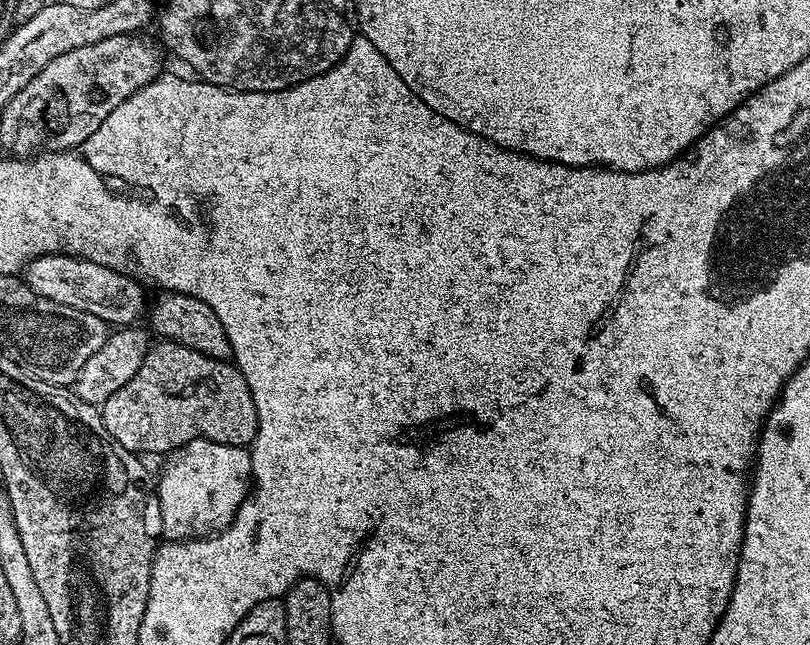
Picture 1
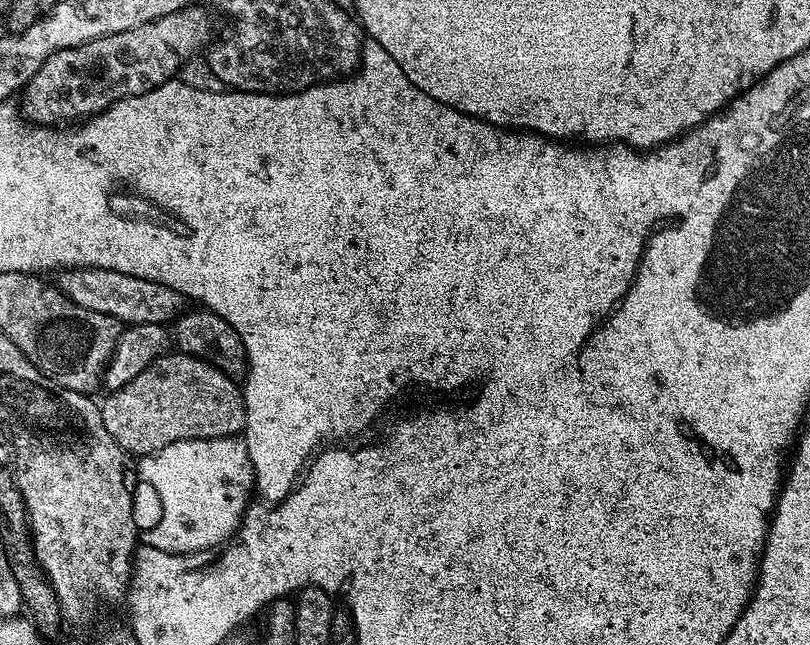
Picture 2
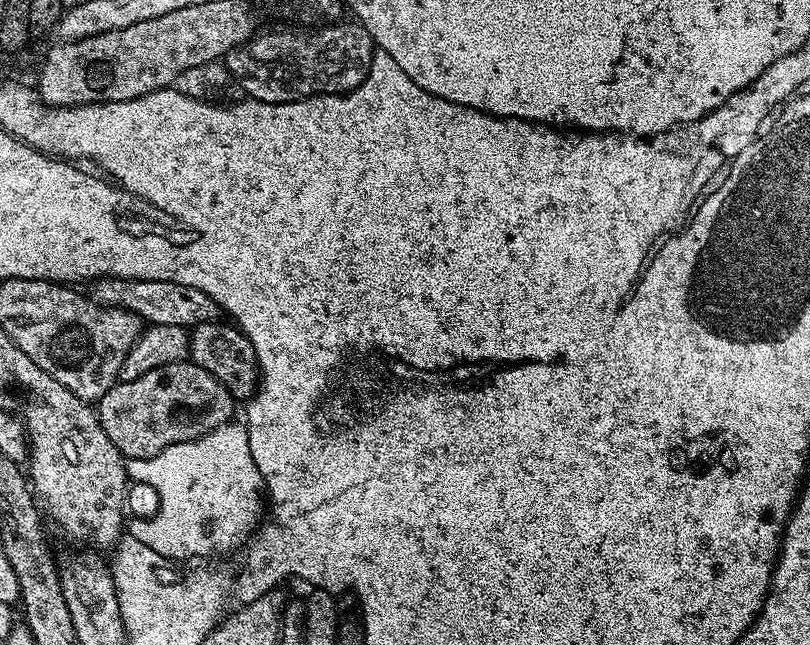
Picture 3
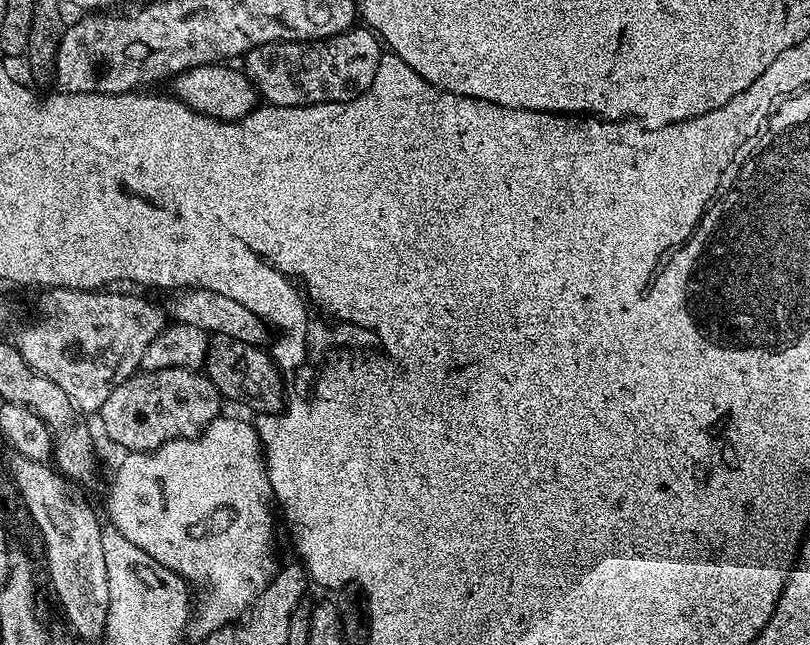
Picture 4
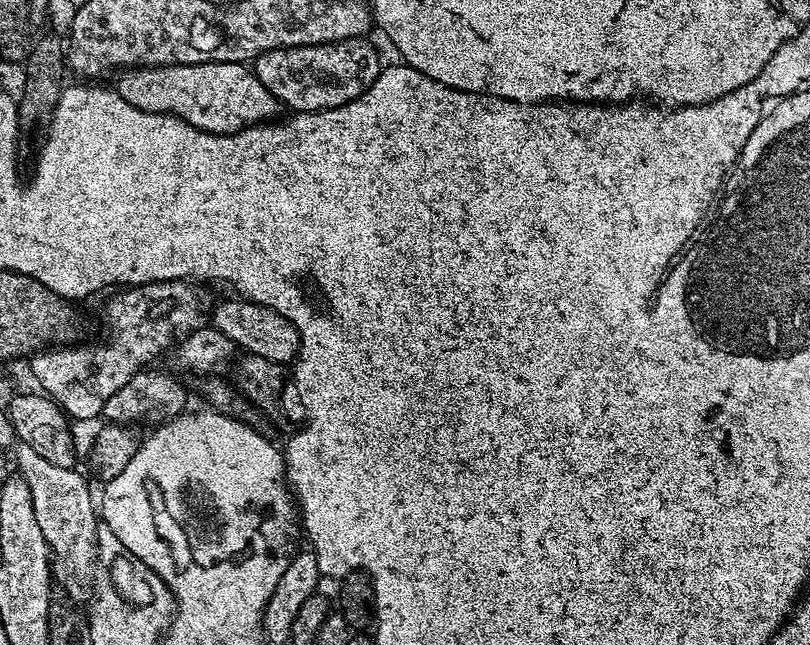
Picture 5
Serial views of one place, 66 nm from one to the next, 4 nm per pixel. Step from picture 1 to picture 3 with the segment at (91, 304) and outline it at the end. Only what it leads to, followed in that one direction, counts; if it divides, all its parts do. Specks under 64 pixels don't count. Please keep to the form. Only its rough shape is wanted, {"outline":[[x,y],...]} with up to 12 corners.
{"outline":[[105,276],[91,299],[149,325],[188,330],[217,319],[201,288]]}

